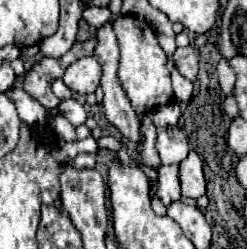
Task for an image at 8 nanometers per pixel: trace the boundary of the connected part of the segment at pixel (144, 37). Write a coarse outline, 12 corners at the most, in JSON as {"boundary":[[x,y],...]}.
{"boundary":[[119,16],[119,80],[141,116],[173,100],[153,28]]}

